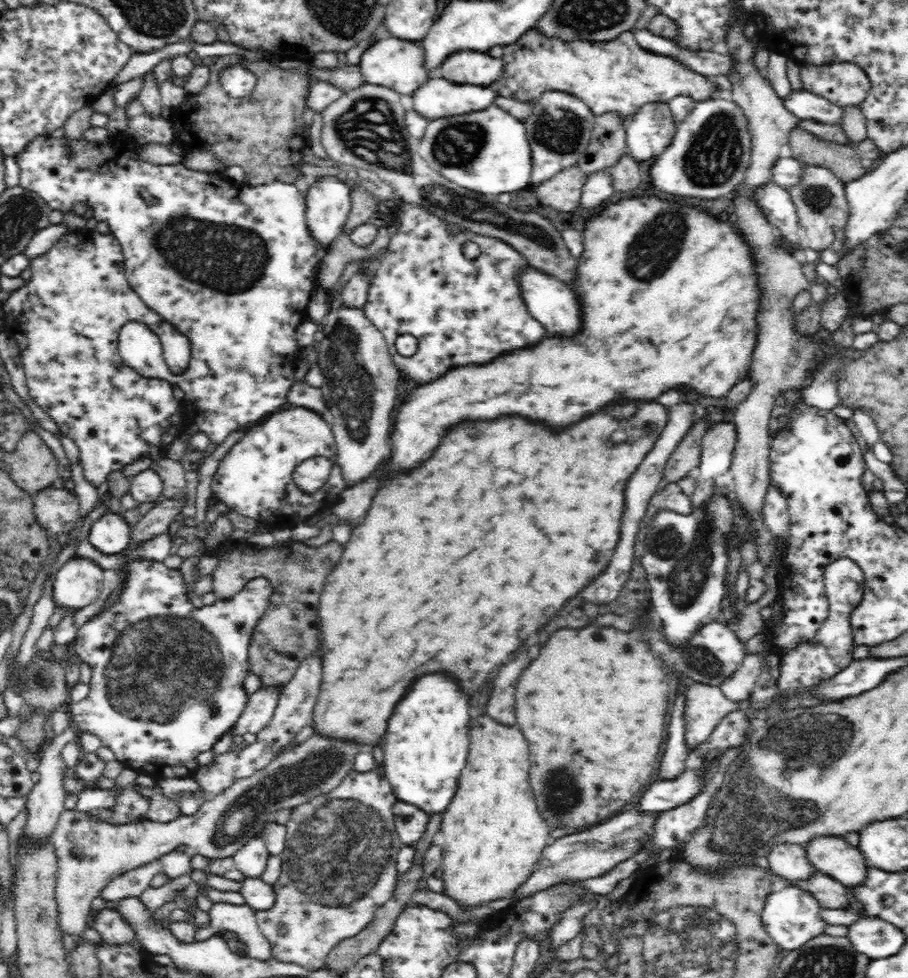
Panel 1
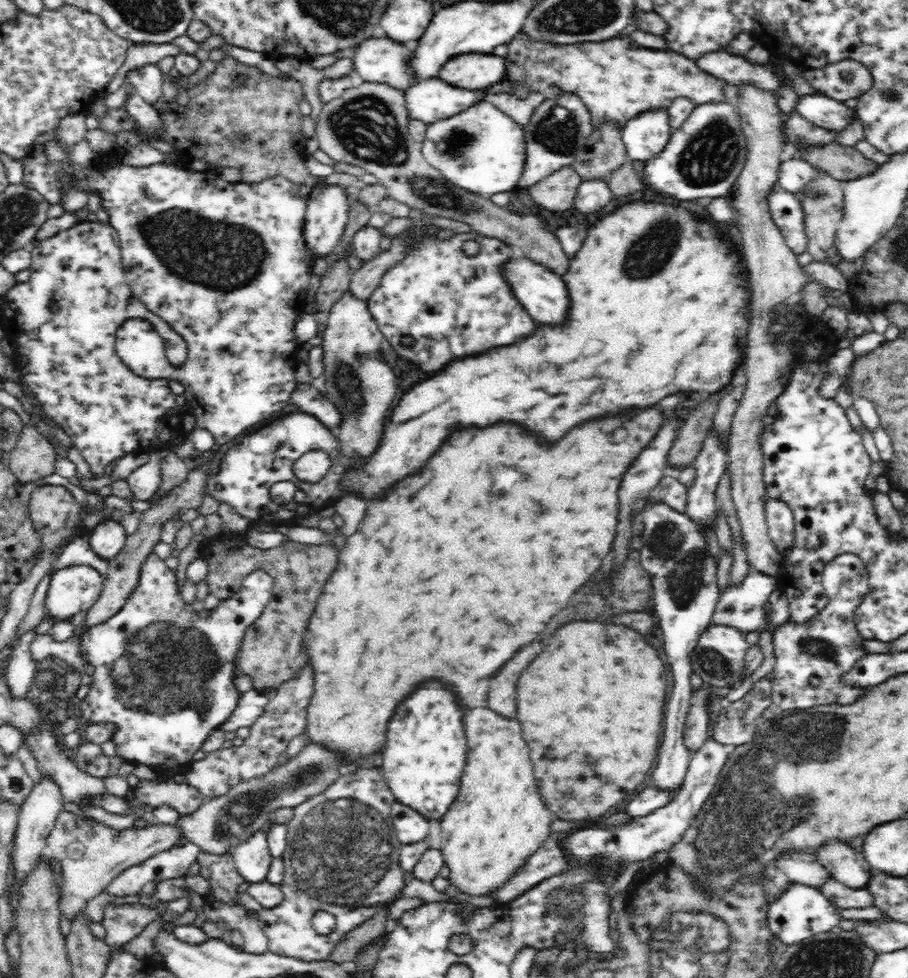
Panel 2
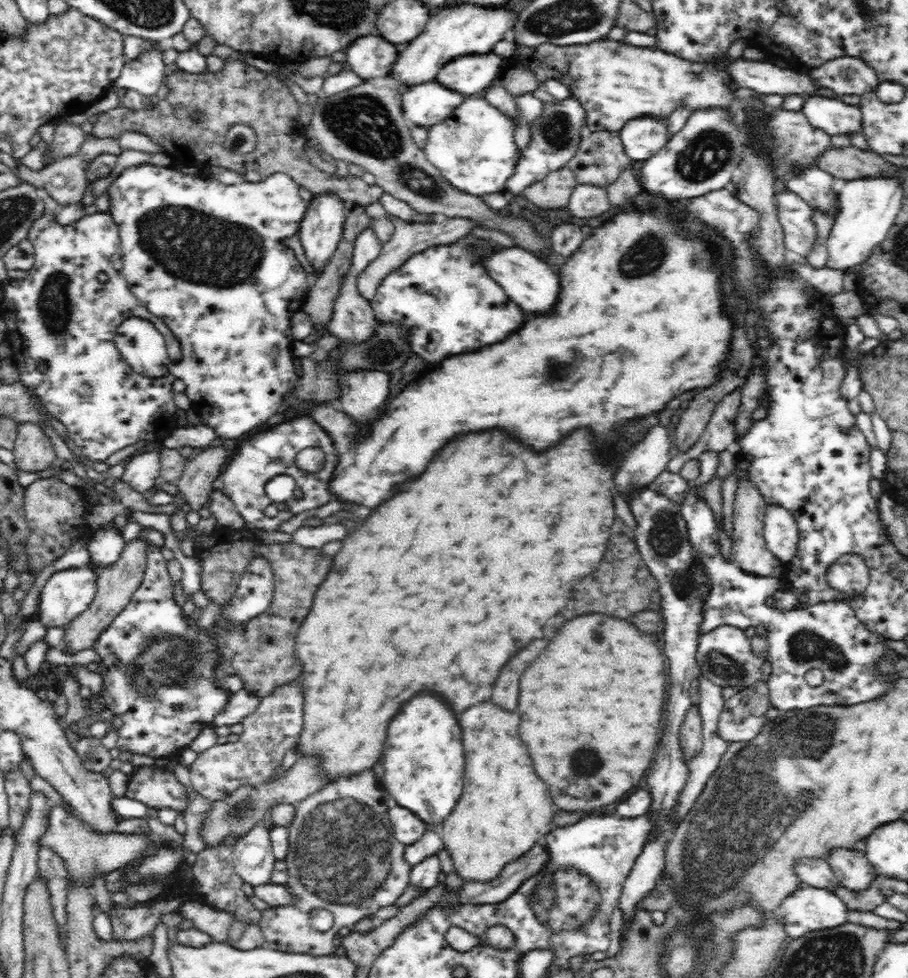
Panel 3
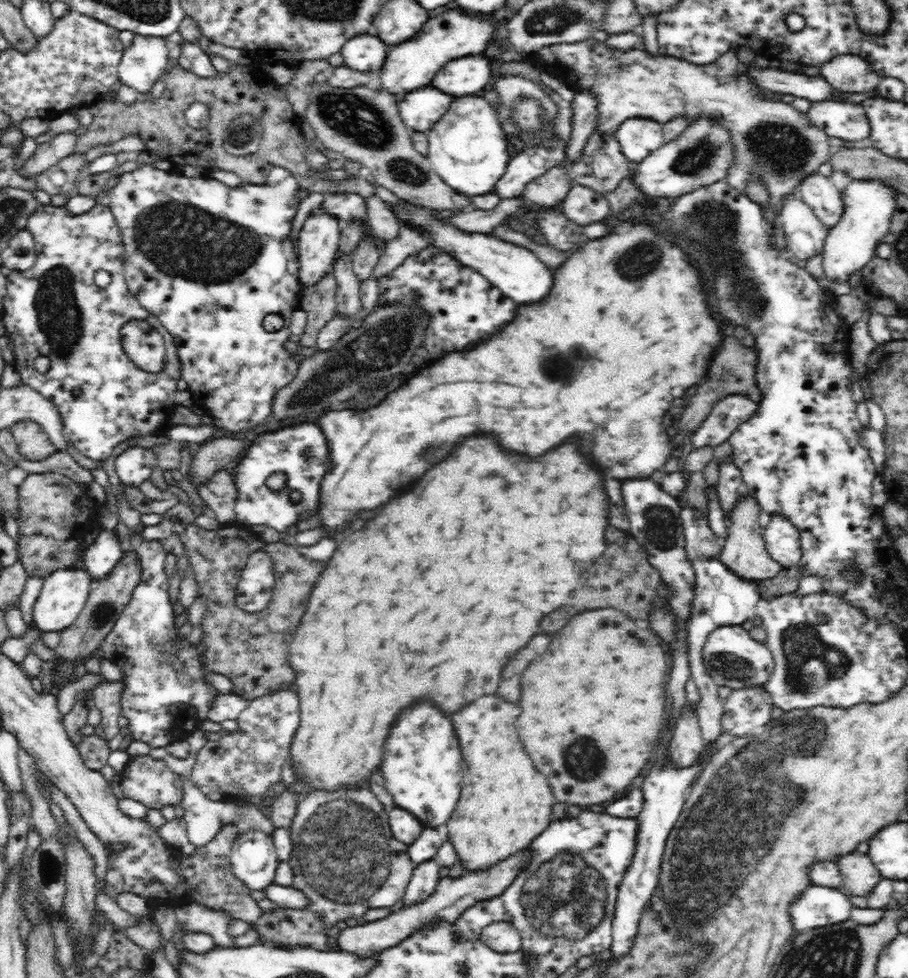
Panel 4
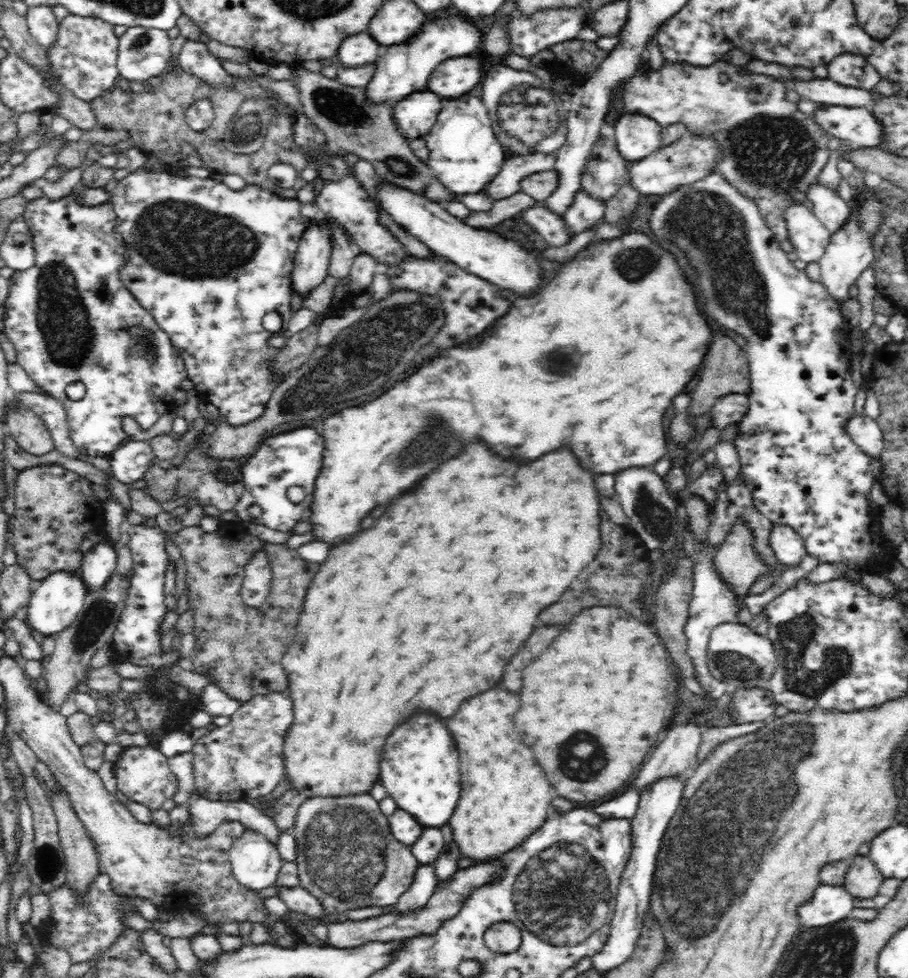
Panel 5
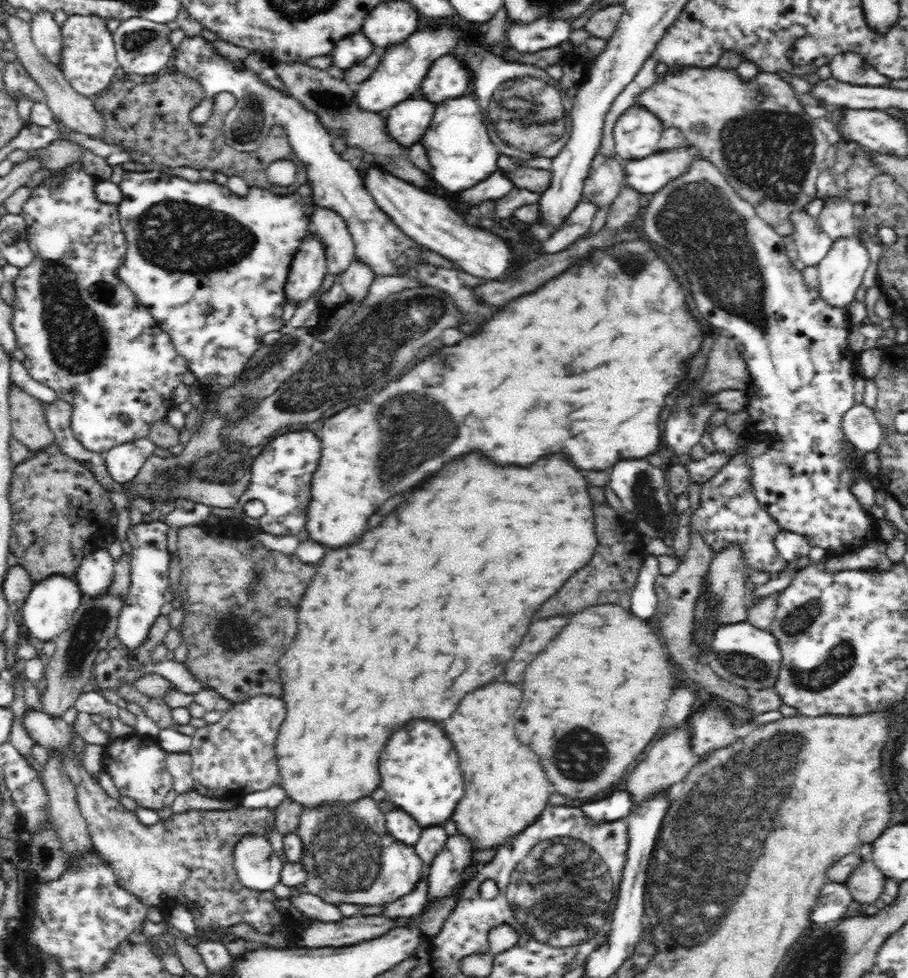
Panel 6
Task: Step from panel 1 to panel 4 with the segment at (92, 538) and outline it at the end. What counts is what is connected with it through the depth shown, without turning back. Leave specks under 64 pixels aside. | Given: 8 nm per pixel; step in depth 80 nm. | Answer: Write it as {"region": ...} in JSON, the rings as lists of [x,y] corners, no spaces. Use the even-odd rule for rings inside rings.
{"region":[[[103,529],[84,550],[84,570],[93,581],[102,581],[122,558],[122,548],[116,533]]]}

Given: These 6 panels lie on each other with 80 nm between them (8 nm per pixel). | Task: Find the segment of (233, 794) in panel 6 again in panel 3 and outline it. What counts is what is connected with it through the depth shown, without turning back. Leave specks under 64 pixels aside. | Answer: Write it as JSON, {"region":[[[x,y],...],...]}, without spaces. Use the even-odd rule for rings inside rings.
{"region":[[[299,680],[274,689],[268,696],[260,697],[258,708],[243,722],[243,732],[224,744],[216,744],[202,751],[189,764],[189,775],[194,790],[209,801],[217,801],[232,794],[242,785],[256,786],[276,777],[276,768],[282,764],[284,754],[296,746],[303,724]]]}

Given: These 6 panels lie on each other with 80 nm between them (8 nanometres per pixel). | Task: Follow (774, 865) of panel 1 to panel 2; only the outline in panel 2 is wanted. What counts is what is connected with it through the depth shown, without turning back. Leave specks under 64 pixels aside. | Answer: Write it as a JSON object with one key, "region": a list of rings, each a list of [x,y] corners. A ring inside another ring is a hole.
{"region":[[[792,852],[779,858],[779,870],[793,883],[819,888],[829,872],[816,861],[815,852]]]}

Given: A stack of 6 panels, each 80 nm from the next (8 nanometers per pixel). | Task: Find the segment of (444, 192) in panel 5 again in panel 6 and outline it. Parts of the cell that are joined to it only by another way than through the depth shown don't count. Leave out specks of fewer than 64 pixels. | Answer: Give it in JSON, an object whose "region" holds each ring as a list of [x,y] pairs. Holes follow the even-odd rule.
{"region":[[[280,62],[273,68],[290,95],[303,103],[308,111],[318,114],[320,123],[323,123],[333,136],[344,139],[346,144],[358,144],[356,148],[362,148],[364,152],[372,154],[374,164],[380,162],[380,168],[392,172],[396,178],[408,181],[428,193],[432,193],[432,190],[436,188],[437,183],[433,178],[426,172],[420,171],[418,166],[408,160],[408,150],[404,150],[404,146],[400,146],[398,142],[392,142],[392,138],[388,138],[389,134],[386,132],[384,122],[386,116],[384,114],[368,114],[366,110],[361,110],[352,100],[355,88],[352,90],[351,85],[346,81],[332,77],[327,69],[311,67],[306,62]]]}

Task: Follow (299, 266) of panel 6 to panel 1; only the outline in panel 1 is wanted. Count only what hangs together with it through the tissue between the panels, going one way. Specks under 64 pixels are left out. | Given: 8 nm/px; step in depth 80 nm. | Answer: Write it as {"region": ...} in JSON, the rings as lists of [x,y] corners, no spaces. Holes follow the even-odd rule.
{"region":[[[322,176],[312,179],[312,185],[305,192],[306,222],[310,239],[322,250],[329,250],[336,238],[342,234],[351,211],[351,188],[341,177]]]}

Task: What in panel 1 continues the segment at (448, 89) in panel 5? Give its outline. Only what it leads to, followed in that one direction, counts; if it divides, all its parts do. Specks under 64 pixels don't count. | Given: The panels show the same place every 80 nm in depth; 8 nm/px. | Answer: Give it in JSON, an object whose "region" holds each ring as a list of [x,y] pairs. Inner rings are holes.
{"region":[[[464,50],[464,54],[451,54],[445,60],[444,66],[440,66],[440,76],[456,84],[488,86],[504,72],[504,62],[484,52]]]}

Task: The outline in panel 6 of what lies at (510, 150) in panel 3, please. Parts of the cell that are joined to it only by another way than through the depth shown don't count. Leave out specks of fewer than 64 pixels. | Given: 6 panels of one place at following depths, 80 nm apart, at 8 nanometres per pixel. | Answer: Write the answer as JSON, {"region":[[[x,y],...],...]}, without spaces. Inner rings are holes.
{"region":[[[472,96],[440,102],[432,126],[425,131],[420,142],[428,150],[433,180],[450,192],[458,193],[476,186],[488,178],[488,174],[499,170],[497,163],[501,153],[489,139],[486,112]]]}

